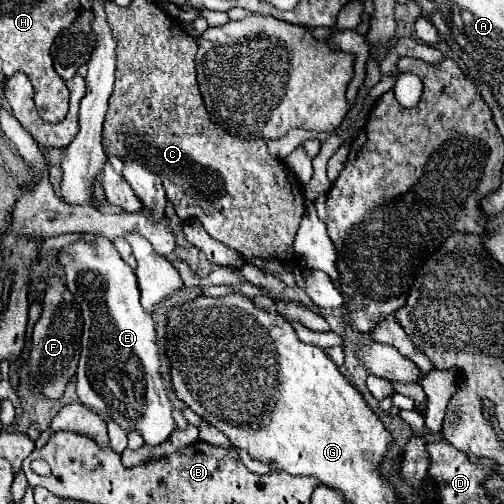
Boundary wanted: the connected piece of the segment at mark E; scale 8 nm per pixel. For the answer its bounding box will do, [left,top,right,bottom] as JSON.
[58,237,176,445]

